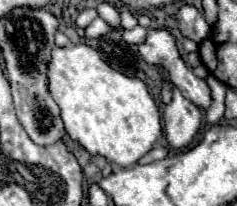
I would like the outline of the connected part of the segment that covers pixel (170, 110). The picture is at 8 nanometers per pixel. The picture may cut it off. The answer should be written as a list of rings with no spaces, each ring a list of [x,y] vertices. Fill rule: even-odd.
[[[168,81],[170,89],[172,89],[172,103],[164,107],[164,137],[168,141],[168,147],[172,151],[180,151],[186,145],[190,145],[190,141],[194,139],[194,135],[200,129],[200,109],[182,97],[180,89],[176,89],[176,85],[172,85]]]

